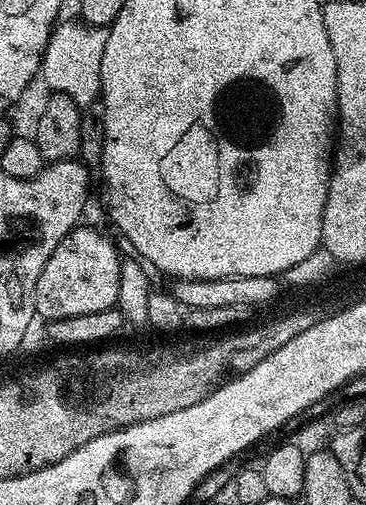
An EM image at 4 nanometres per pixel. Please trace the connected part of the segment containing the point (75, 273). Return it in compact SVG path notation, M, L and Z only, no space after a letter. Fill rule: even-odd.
M75 227L57 242L57 250L49 254L49 262L45 262L41 278L37 278L35 314L39 318L44 316L44 321L97 314L97 310L109 310L117 305L117 286L121 286L123 265L121 255L105 233L83 227Z

